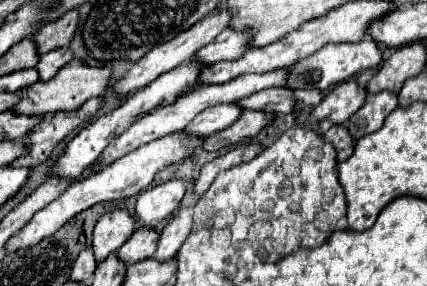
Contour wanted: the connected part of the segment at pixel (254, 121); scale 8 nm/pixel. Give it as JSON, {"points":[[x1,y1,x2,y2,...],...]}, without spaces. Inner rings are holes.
{"points":[[242,112,234,124,230,124,228,128,208,136,202,142,202,148,208,150,208,152,216,152,224,146,238,144,244,138,254,138,272,120,274,120,274,116,264,116,262,112]]}

